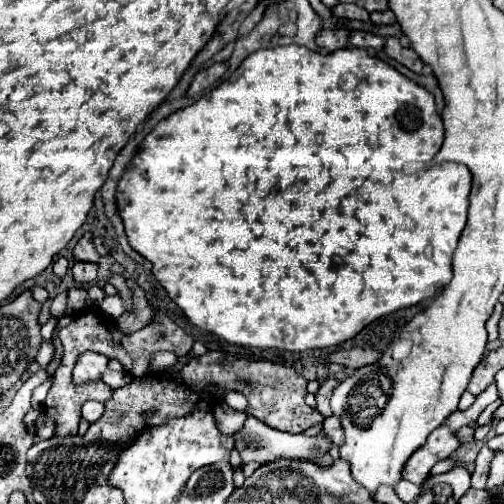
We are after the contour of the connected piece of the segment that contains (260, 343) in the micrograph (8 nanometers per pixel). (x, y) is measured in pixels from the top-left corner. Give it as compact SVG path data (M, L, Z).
M299 45L259 49L215 91L169 115L145 137L139 155L117 186L119 215L125 219L131 247L153 263L153 275L193 325L245 347L285 351L335 347L353 339L371 321L435 297L451 281L451 255L467 221L467 197L473 179L465 165L433 161L433 155L441 149L443 131L443 119L435 109L435 95L401 75L389 63L371 57L365 49L347 47L329 55Z

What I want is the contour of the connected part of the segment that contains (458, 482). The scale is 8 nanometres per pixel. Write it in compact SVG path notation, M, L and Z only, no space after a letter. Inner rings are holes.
M455 467L449 473L431 476L423 482L423 485L432 488L439 482L449 483L453 487L455 499L461 499L461 495L471 487L471 473L465 467Z

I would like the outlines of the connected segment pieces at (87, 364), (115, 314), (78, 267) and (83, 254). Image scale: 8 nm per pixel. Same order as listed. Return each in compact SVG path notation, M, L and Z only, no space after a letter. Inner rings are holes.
M85 351L79 355L75 369L73 369L73 383L81 385L87 381L99 381L103 371L107 369L109 359L105 355L93 353L93 351Z
M117 293L117 295L107 295L107 297L99 303L99 307L101 307L101 311L103 311L107 317L111 317L111 319L119 319L119 317L123 315L123 311L125 311L125 303L123 303L123 299L121 299L121 293Z
M73 263L73 277L79 285L89 285L97 277L97 263Z
M85 233L85 235L77 241L77 245L75 245L75 249L73 249L73 255L75 255L75 259L79 259L79 261L99 261L99 253L95 251L95 245L93 245L93 241L91 241L91 233Z

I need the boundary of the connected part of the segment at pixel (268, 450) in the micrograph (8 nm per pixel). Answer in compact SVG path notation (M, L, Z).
M247 417L243 431L235 435L235 447L241 451L243 463L257 461L261 465L279 457L313 461L313 451L327 451L329 443L331 439L321 435L307 437L275 431L255 417Z

